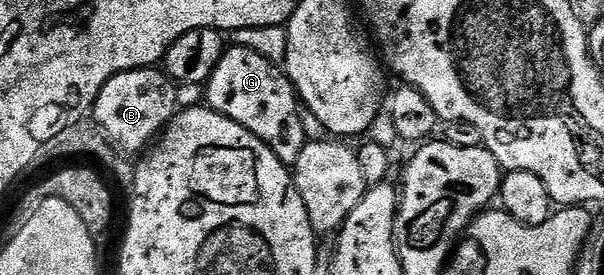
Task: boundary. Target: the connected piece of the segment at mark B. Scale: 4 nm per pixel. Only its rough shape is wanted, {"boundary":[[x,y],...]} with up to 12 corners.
{"boundary":[[166,71],[109,78],[93,117],[124,153],[142,153],[175,119]]}

